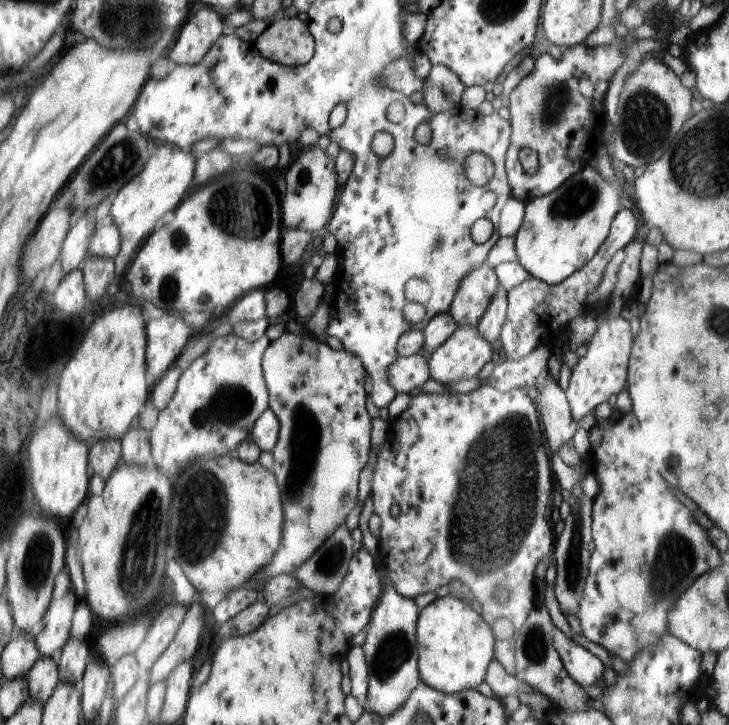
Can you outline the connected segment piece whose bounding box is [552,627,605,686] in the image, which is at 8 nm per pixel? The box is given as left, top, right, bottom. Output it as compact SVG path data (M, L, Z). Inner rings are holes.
M556 627L553 628L552 637L555 639L555 648L559 651L567 674L572 679L584 686L603 683L605 666L599 658L576 644Z

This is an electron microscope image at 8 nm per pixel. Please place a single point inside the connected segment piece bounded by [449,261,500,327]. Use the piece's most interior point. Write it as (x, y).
(475, 292)

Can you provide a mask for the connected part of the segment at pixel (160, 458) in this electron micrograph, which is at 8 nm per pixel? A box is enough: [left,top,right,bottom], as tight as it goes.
[151,335,271,481]

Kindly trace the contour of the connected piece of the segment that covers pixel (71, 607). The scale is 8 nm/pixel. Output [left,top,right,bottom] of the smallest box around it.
[37,588,78,658]

